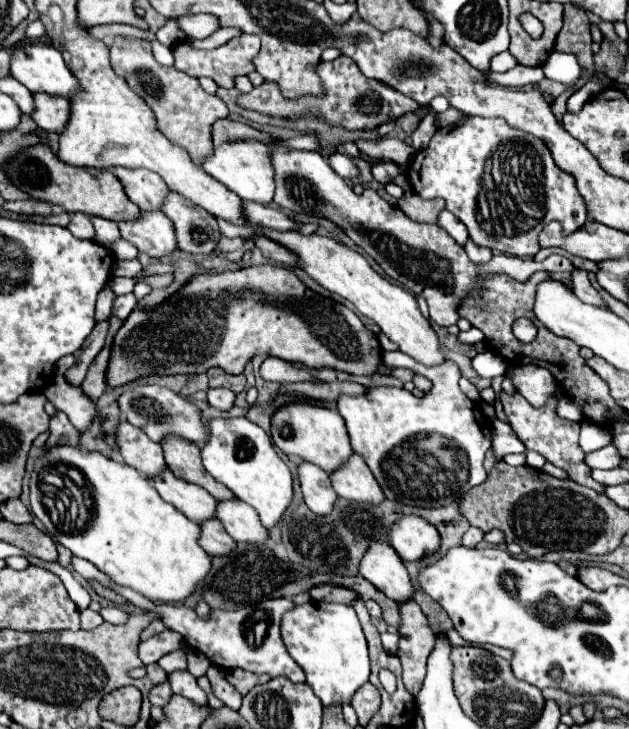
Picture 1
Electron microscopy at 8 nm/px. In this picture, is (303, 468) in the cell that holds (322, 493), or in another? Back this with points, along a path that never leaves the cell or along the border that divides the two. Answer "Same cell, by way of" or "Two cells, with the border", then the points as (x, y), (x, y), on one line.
Same cell, by way of (311, 482)

